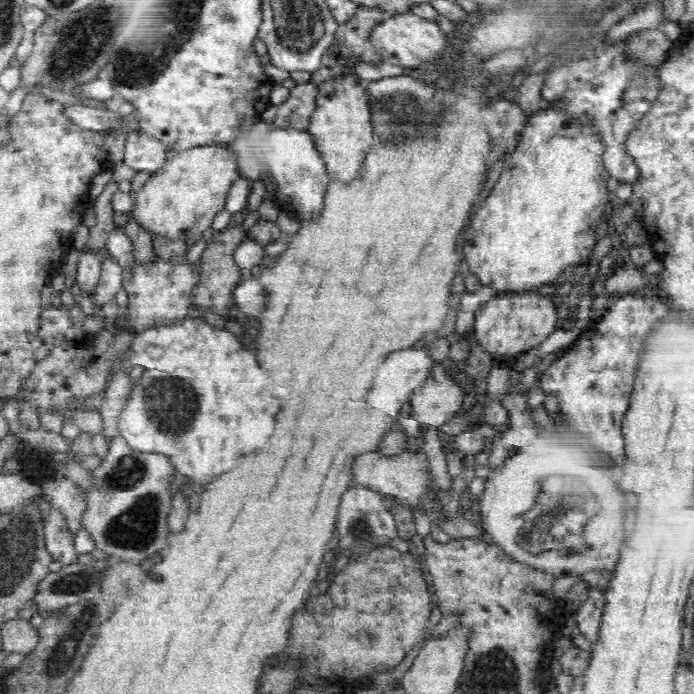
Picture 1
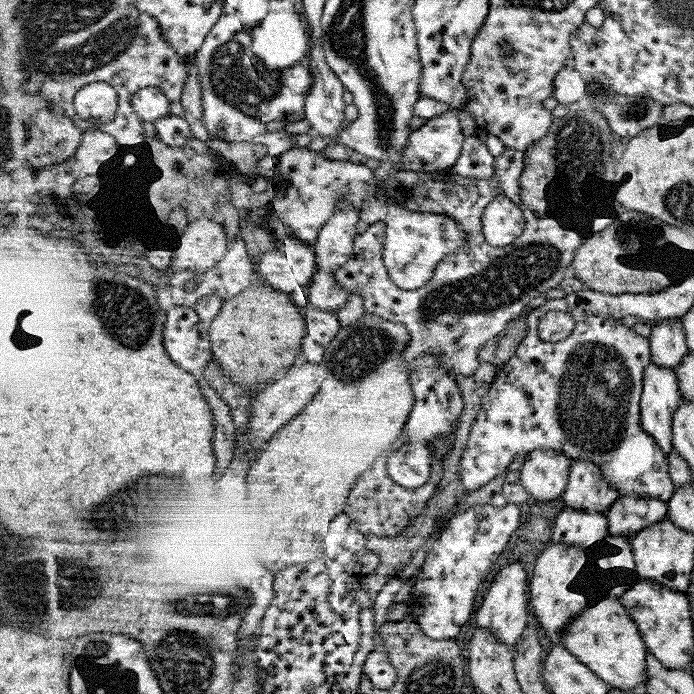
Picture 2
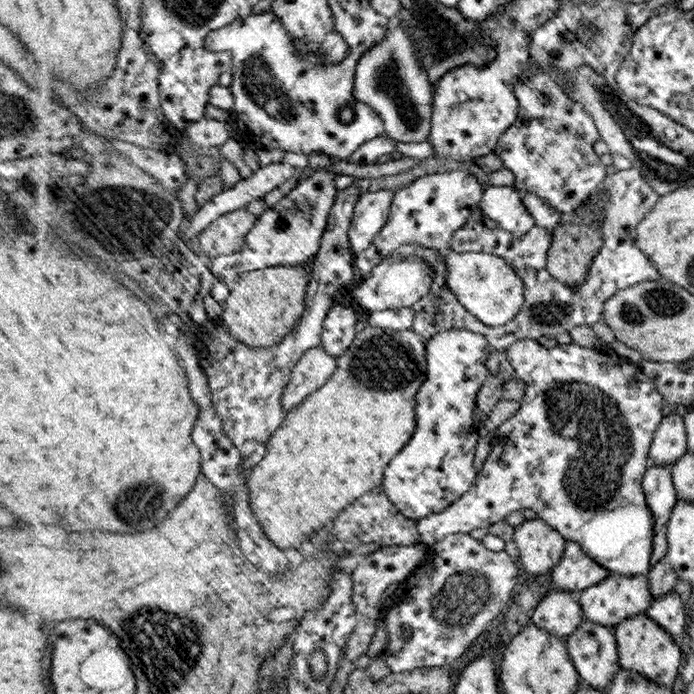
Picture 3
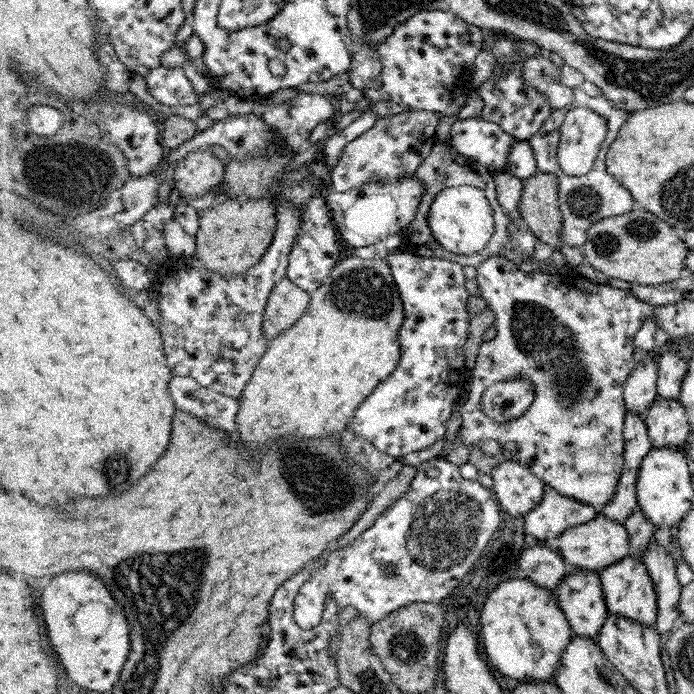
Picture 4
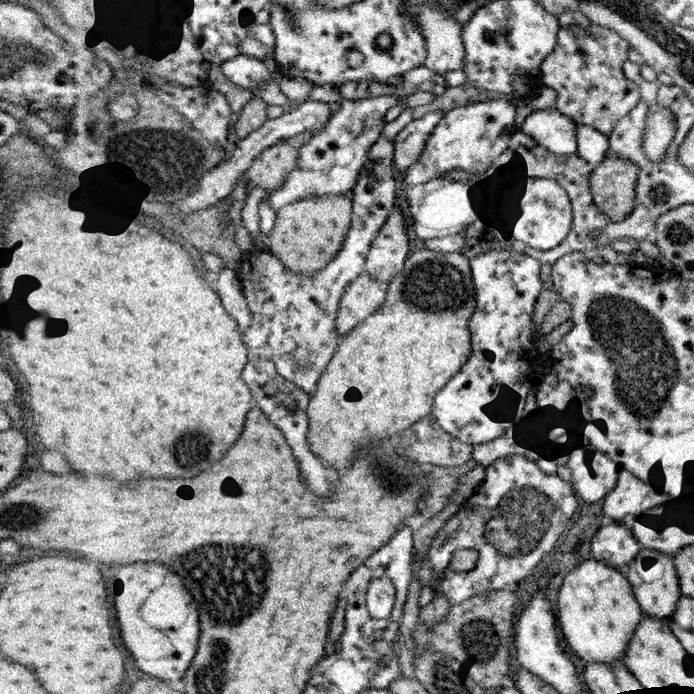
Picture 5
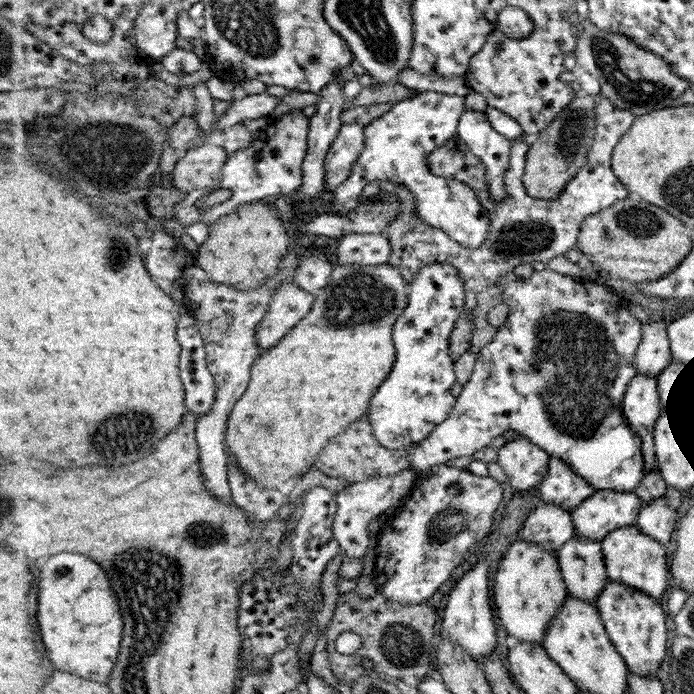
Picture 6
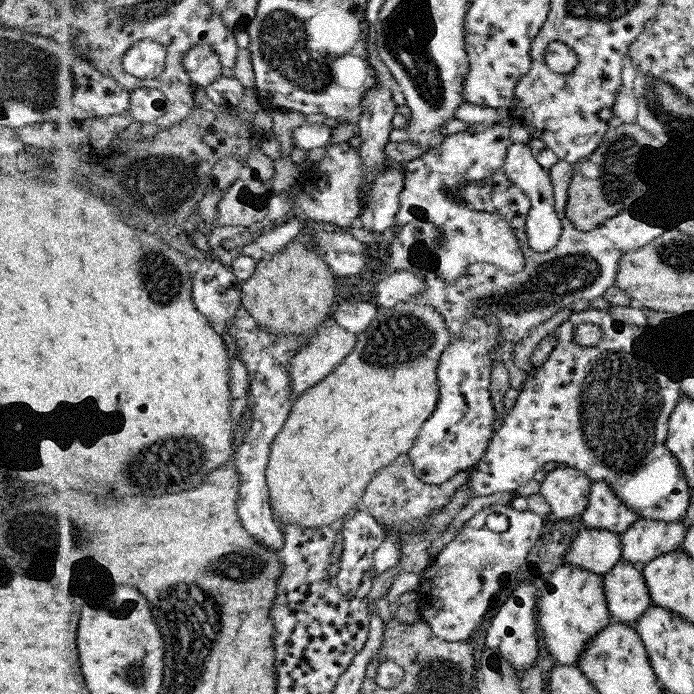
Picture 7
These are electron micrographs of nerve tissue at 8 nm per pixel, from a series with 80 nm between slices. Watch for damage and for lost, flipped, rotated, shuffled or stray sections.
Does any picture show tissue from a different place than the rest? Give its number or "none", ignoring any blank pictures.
1

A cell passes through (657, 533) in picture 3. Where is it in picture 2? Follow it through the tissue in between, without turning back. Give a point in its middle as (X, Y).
(662, 396)

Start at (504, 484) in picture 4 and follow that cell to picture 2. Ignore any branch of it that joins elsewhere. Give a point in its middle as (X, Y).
(545, 474)

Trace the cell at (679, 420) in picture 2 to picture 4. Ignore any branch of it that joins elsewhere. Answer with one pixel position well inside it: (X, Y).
(664, 487)

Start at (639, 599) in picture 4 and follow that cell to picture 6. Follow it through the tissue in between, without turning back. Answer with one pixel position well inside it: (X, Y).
(633, 558)

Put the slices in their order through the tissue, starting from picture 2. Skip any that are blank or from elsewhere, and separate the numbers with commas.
2, 7, 6, 3, 5, 4

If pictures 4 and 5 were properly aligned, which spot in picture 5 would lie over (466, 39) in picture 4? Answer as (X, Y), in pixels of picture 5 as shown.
(544, 29)

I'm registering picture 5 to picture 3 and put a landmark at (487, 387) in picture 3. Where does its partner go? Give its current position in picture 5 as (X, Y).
(535, 312)

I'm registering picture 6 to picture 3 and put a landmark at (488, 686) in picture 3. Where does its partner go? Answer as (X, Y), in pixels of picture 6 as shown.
(477, 611)

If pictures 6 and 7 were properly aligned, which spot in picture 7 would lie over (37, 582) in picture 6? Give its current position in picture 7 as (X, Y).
(79, 612)

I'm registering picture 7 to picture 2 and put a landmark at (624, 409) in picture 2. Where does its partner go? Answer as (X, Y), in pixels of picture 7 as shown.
(651, 426)

